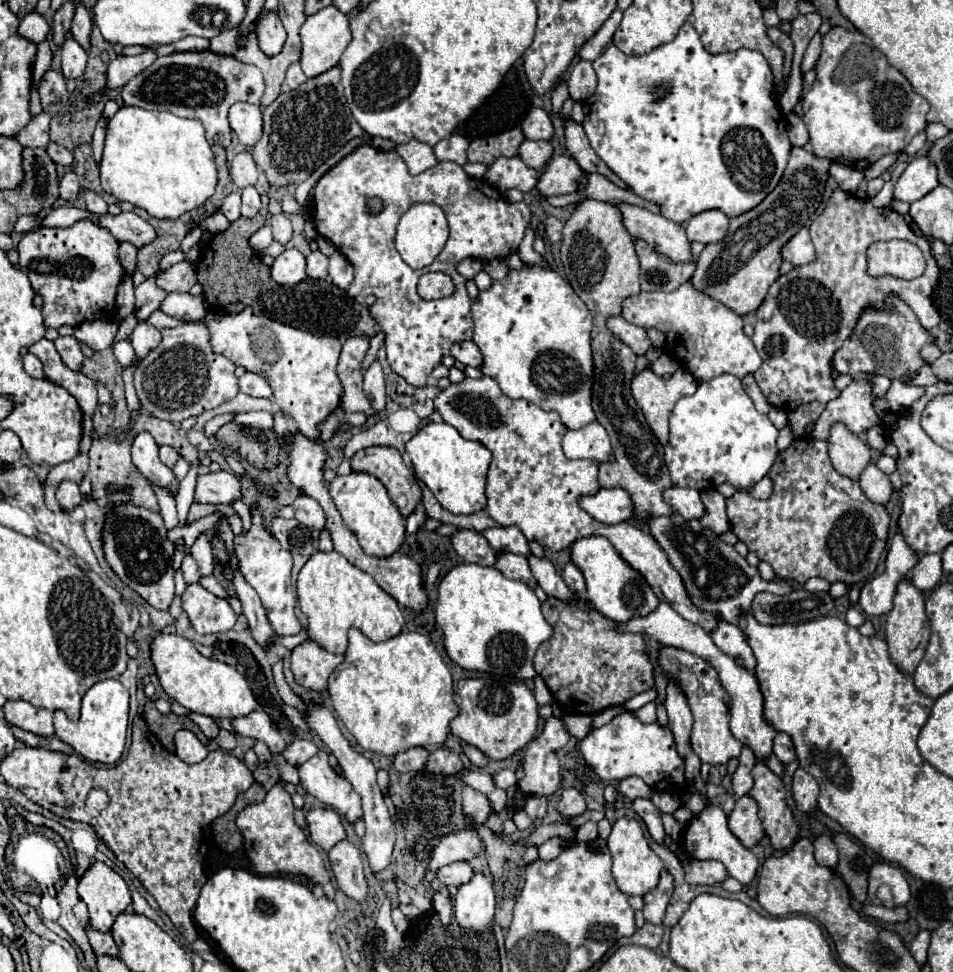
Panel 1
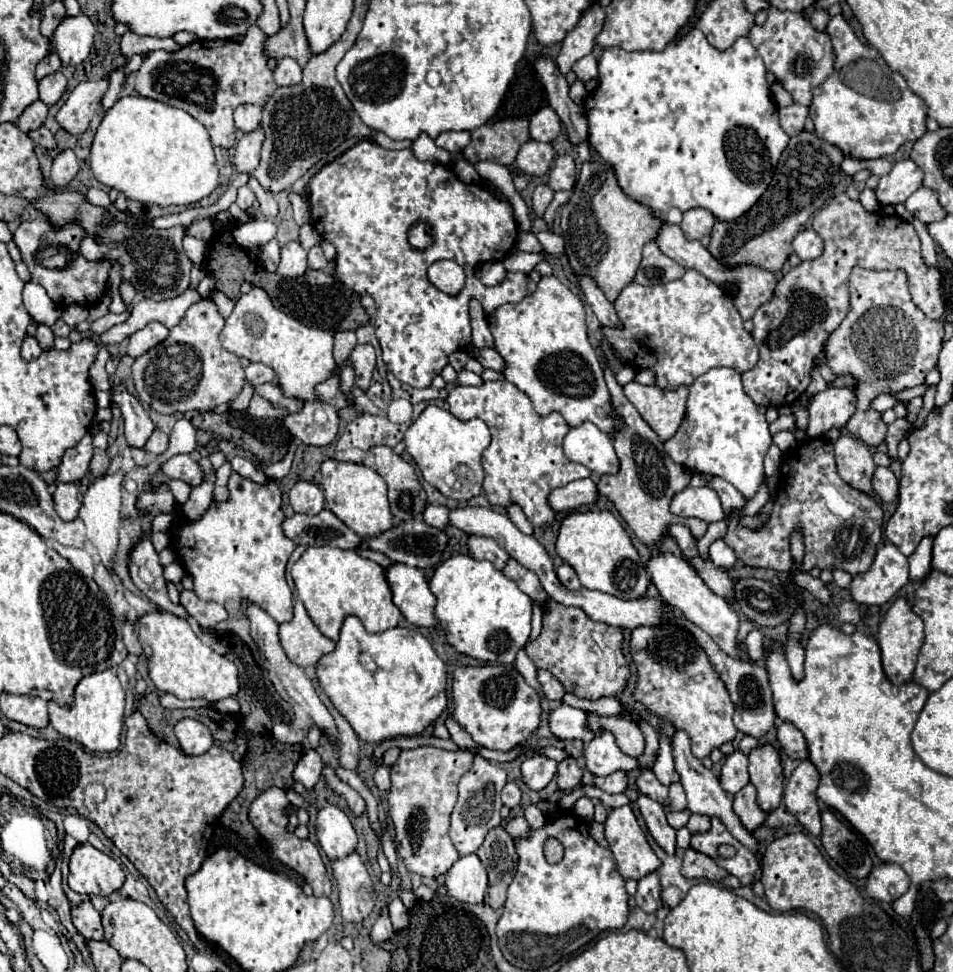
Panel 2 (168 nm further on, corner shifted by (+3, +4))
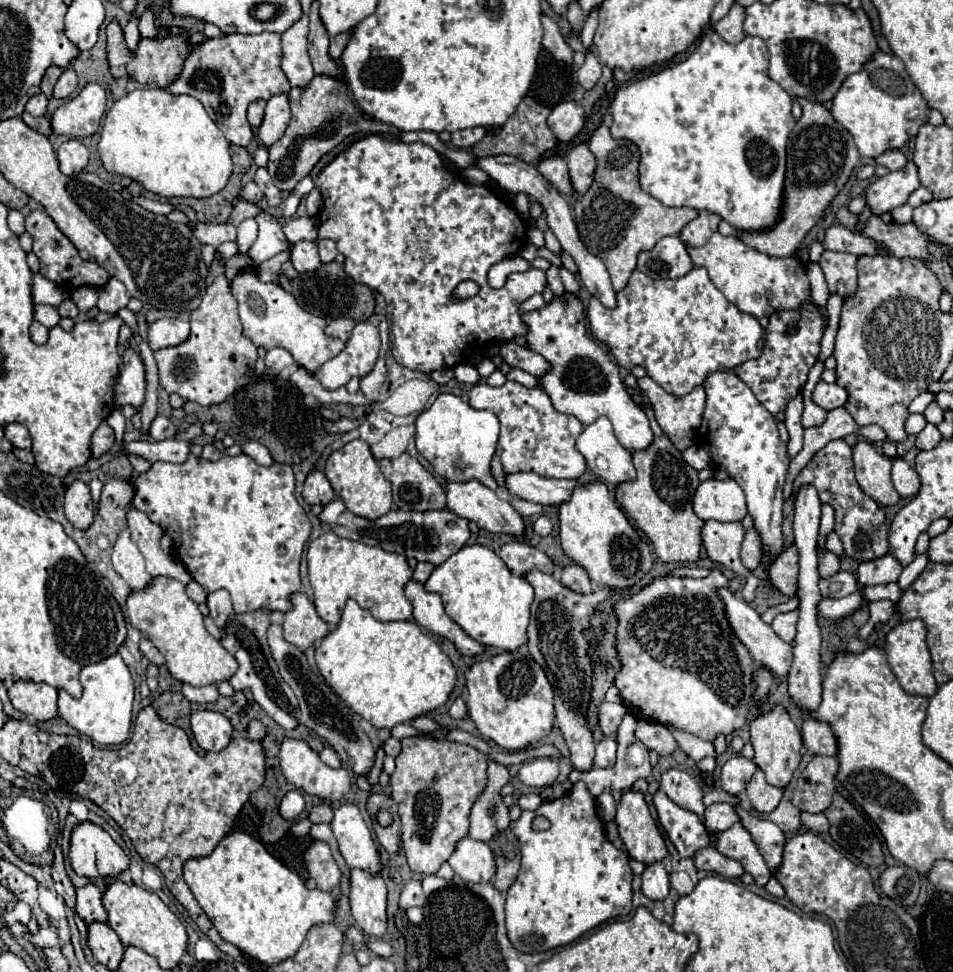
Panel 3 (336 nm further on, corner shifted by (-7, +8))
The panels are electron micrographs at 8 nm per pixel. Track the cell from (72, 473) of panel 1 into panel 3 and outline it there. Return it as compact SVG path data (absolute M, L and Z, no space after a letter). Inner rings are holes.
M101 422L99 428L95 430L93 438L91 438L91 458L99 458L105 452L109 452L109 448L115 444L115 434L113 430L107 426L107 422Z

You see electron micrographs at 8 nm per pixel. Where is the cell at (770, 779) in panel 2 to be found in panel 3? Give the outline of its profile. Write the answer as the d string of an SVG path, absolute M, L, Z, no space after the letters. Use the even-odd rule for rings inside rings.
M775 706L769 714L761 714L751 724L751 744L755 748L755 764L763 770L767 782L777 788L787 788L793 770L797 770L801 760L801 734L793 724L783 706Z

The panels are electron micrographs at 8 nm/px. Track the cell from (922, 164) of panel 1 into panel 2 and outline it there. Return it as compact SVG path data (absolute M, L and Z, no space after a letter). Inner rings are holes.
M901 160L893 166L893 170L879 178L879 186L875 188L877 200L881 206L903 204L917 188L923 184L923 172L913 164L913 160Z

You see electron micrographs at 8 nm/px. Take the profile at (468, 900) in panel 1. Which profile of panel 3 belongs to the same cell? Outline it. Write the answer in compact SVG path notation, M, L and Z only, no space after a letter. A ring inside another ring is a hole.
M459 844L455 854L449 858L449 864L461 880L471 880L473 884L487 884L495 876L495 860L487 844Z

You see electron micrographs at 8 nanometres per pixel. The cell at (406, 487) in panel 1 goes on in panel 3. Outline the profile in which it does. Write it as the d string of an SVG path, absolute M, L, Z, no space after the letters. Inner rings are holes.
M403 452L399 458L389 460L387 480L393 486L393 502L401 510L443 510L445 508L445 490L443 486L433 478L431 472L427 472L413 456Z

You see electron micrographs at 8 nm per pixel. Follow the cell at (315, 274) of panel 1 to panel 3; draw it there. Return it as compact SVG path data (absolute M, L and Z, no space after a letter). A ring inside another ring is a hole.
M317 240L319 244L319 256L321 256L321 262L333 262L335 256L337 256L337 246L333 240Z

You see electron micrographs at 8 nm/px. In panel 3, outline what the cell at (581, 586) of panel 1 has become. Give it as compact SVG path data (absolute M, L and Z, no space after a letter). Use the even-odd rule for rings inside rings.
M569 564L563 568L561 572L561 582L575 590L575 592L581 592L581 594L589 594L591 592L591 580L589 580L589 574L583 566L579 564Z

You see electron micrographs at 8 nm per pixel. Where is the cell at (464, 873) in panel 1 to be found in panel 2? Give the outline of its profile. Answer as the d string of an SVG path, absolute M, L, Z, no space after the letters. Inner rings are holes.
M415 748L401 750L397 762L391 766L389 790L389 816L395 826L395 846L405 868L413 874L435 878L445 874L459 852L449 838L449 818L457 802L457 784L471 768L473 754L469 750L441 750L441 748Z

